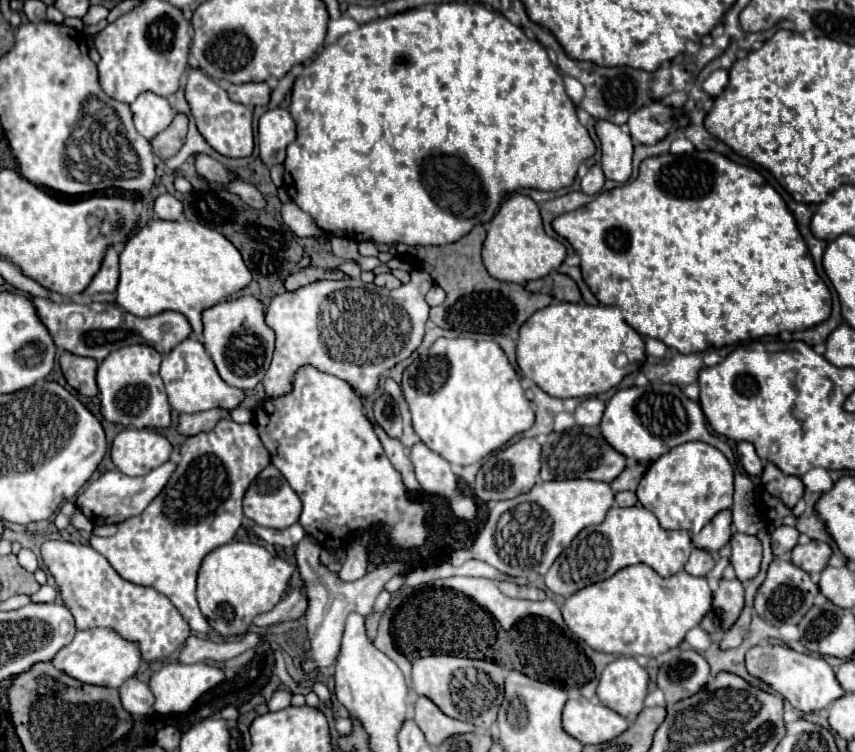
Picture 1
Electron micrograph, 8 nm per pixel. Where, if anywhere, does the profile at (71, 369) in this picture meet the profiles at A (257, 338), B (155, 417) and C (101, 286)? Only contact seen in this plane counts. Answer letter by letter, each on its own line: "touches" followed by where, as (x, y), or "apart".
A: apart
B: touches (96, 381)
C: apart

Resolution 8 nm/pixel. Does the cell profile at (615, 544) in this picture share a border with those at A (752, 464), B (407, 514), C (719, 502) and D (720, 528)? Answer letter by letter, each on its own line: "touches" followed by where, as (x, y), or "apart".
A: apart
B: apart
C: touches (660, 523)
D: touches (692, 541)

